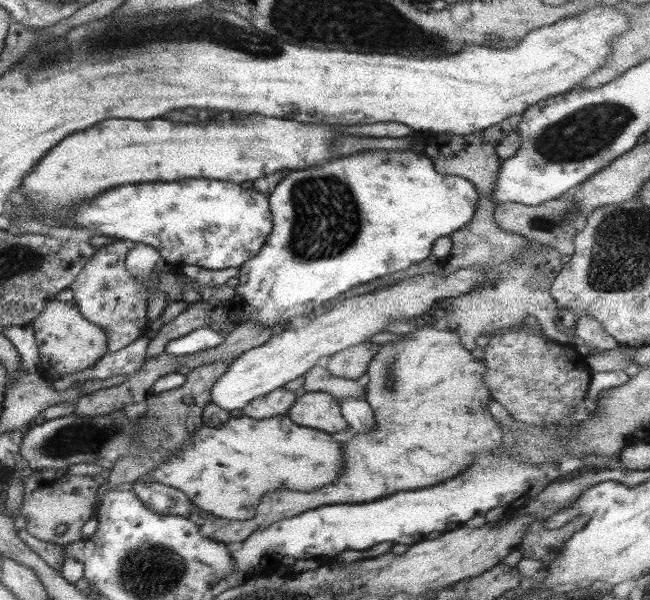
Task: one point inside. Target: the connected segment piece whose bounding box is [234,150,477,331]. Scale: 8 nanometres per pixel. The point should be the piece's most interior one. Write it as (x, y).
(357, 218)

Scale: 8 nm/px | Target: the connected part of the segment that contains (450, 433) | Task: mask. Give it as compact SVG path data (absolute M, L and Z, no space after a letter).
M416 321L417 328L413 332L400 335L395 341L388 341L369 362L366 375L366 393L363 399L371 407L375 427L368 433L359 433L349 438L347 444L341 444L343 450L343 472L329 486L321 486L315 492L293 492L293 490L271 490L263 494L255 518L237 522L203 514L203 510L189 504L180 490L146 480L143 484L131 484L130 490L135 494L147 510L155 514L183 514L187 520L198 526L199 534L215 542L223 542L227 546L235 546L243 542L253 531L260 531L277 520L291 518L303 510L311 510L315 506L323 506L327 502L371 502L375 498L383 498L397 490L417 490L447 481L463 472L480 456L489 454L491 449L499 447L503 439L503 430L495 422L487 408L491 401L484 379L484 364L477 363L469 351L462 348L457 336L446 329L438 330L435 326Z

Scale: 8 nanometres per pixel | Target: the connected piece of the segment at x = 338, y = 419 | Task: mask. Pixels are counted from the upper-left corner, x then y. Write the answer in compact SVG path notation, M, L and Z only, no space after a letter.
M306 392L299 396L286 415L297 426L323 430L327 434L343 432L349 427L341 416L339 401L323 392Z

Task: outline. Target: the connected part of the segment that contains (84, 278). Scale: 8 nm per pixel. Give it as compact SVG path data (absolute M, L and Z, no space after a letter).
M122 240L96 248L95 255L87 261L87 264L77 273L77 278L68 286L68 289L73 292L71 303L79 310L79 314L86 322L94 324L105 334L107 351L111 353L132 344L136 338L143 337L147 323L145 316L147 295L144 294L143 287L125 269L124 260L127 251L128 248Z

